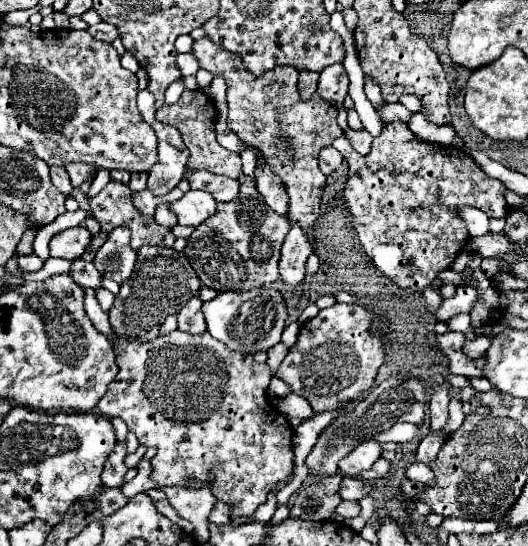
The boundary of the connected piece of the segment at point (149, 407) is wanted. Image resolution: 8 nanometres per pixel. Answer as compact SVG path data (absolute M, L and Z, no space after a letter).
M175 330L171 334L161 334L161 336L157 336L157 340L151 340L147 344L127 342L125 338L117 336L117 340L115 340L115 354L117 354L119 374L109 384L109 390L99 400L97 408L107 418L115 418L115 416L121 418L127 424L127 428L137 436L137 440L141 444L155 446L157 448L157 456L151 460L151 466L153 466L151 480L155 480L159 486L175 486L175 484L185 482L187 478L195 478L199 482L207 482L207 484L211 484L211 492L219 500L223 500L223 502L227 502L227 504L233 506L231 518L237 520L241 516L253 516L255 510L257 510L257 506L267 500L269 490L273 490L279 480L283 480L283 478L287 478L291 474L291 466L293 466L293 448L291 448L293 430L291 430L289 420L281 412L277 412L275 406L271 402L267 402L267 398L265 398L265 388L267 388L265 384L269 384L271 378L273 378L273 374L271 374L271 370L269 370L267 364L257 364L251 354L241 354L241 352L229 350L223 342L215 340L209 332L203 332L203 334L187 334L187 332L181 332L181 330Z

